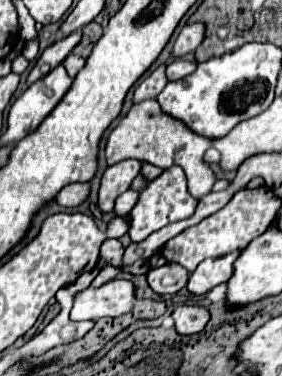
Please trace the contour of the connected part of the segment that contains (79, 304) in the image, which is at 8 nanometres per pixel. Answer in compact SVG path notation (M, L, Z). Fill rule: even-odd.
M113 279L99 288L87 288L77 294L71 308L71 320L99 320L105 316L121 316L131 310L135 298L132 282Z

